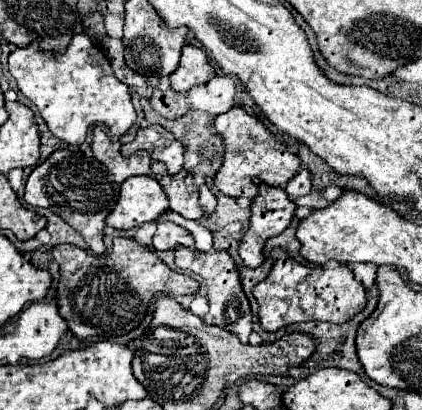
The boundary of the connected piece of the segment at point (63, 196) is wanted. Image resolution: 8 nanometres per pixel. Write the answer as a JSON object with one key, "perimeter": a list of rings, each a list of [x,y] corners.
{"perimeter":[[[56,149],[44,163],[40,163],[30,173],[30,177],[26,181],[26,195],[24,195],[24,199],[32,207],[46,207],[52,213],[56,213],[58,217],[62,217],[68,225],[72,225],[84,237],[84,241],[88,243],[88,247],[92,249],[94,255],[102,255],[106,251],[106,247],[102,243],[102,237],[104,237],[104,219],[114,209],[114,205],[118,201],[118,191],[120,191],[120,185],[114,183],[114,177],[106,179],[106,173],[104,173],[104,167],[102,167],[100,161],[96,161],[94,157],[86,157],[80,151]]]}

